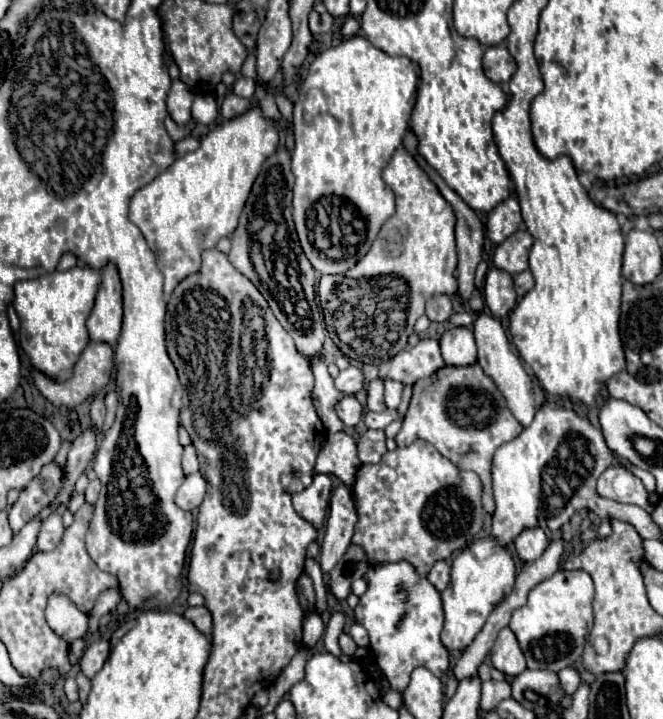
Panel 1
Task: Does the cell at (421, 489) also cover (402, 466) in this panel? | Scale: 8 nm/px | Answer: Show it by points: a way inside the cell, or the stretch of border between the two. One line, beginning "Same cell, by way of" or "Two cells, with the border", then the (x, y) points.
Same cell, by way of (412, 477)

